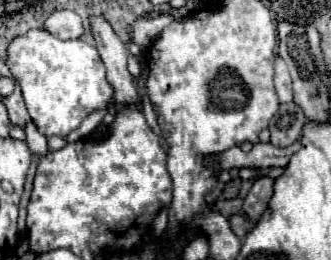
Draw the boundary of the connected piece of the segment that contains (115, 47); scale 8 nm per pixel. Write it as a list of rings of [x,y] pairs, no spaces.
[[[101,16],[91,18],[91,28],[101,60],[107,66],[107,80],[113,86],[113,104],[139,104],[141,98],[133,84],[133,76],[127,70],[127,44],[115,36],[113,28]]]

